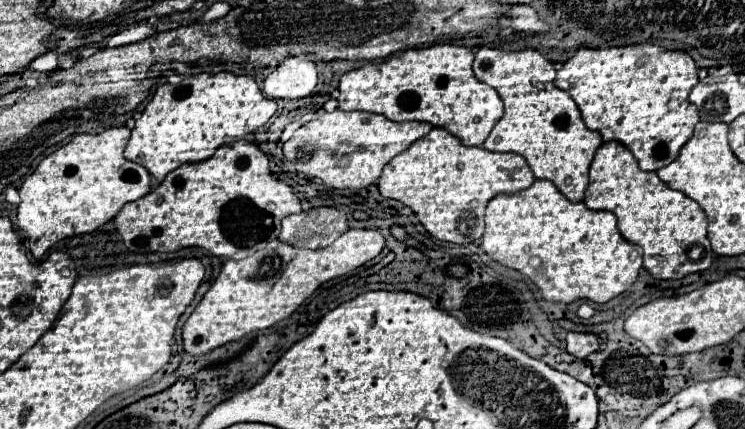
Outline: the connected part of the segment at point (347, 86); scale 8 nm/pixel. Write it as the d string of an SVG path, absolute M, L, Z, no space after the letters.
M430 45L422 49L408 49L402 53L402 57L394 55L384 61L372 61L366 63L360 69L348 71L340 79L340 99L338 107L342 111L368 111L384 115L390 121L422 121L430 123L432 127L442 127L454 137L460 137L464 145L482 145L482 141L490 135L492 127L502 119L504 105L498 97L496 89L492 89L486 83L476 81L472 73L472 61L474 51L462 45Z

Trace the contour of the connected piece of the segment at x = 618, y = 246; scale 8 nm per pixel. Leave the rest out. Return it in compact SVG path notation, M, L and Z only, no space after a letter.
M536 179L526 191L500 195L488 203L482 249L500 265L526 275L538 287L542 299L552 303L574 303L578 299L606 303L628 291L642 267L642 255L636 245L622 239L616 227L616 217L610 211L590 211L584 203L572 203L556 191L550 181L540 179Z

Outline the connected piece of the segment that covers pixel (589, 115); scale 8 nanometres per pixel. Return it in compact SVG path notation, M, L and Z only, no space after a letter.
M634 44L626 47L592 49L582 47L556 73L554 85L568 91L576 101L588 129L598 131L602 141L618 141L632 151L642 171L658 171L672 163L682 145L692 137L694 125L700 121L696 105L688 101L692 87L698 83L698 67L684 51L664 51L654 44Z

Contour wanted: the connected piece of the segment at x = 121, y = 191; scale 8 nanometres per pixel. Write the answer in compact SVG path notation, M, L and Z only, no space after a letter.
M112 127L98 135L74 135L68 145L44 157L36 171L26 177L20 187L22 203L18 205L18 229L22 231L34 259L42 259L44 253L62 239L96 231L98 227L114 219L126 203L150 193L150 173L142 165L136 165L124 157L124 147L128 139L128 127Z

